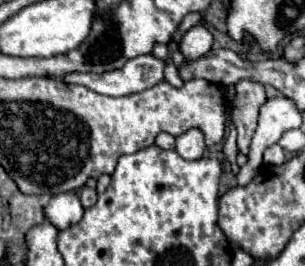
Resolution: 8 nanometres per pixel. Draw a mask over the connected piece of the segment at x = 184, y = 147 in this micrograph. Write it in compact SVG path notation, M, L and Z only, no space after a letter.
M193 127L189 131L185 131L183 135L177 137L177 147L175 151L183 157L183 159L201 159L203 151L205 151L205 143L203 143L203 133Z

